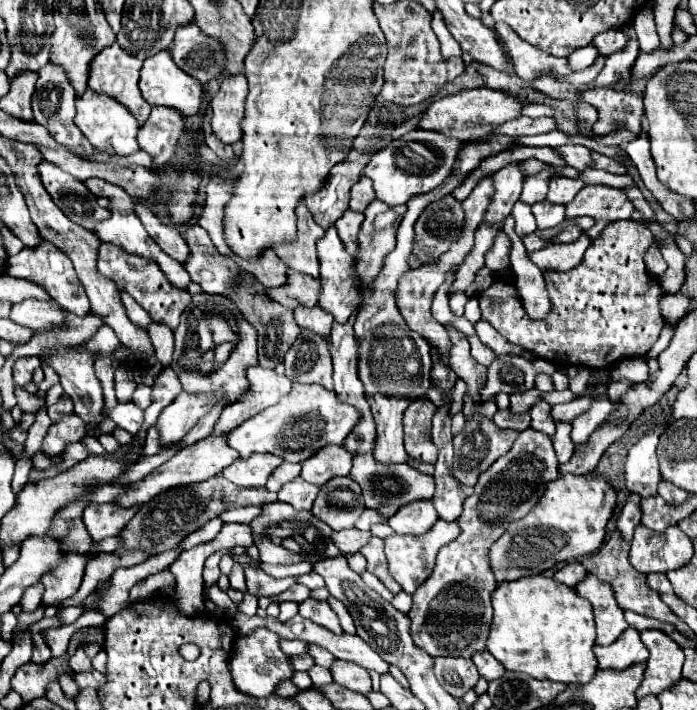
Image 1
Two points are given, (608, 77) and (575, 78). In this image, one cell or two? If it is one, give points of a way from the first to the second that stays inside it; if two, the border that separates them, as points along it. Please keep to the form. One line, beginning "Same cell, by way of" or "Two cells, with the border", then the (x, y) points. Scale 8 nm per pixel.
Two cells, with the border (578, 86), (589, 85), (589, 83), (592, 83), (597, 78), (597, 75), (601, 73), (603, 67), (605, 66), (605, 63), (607, 62), (607, 56)

